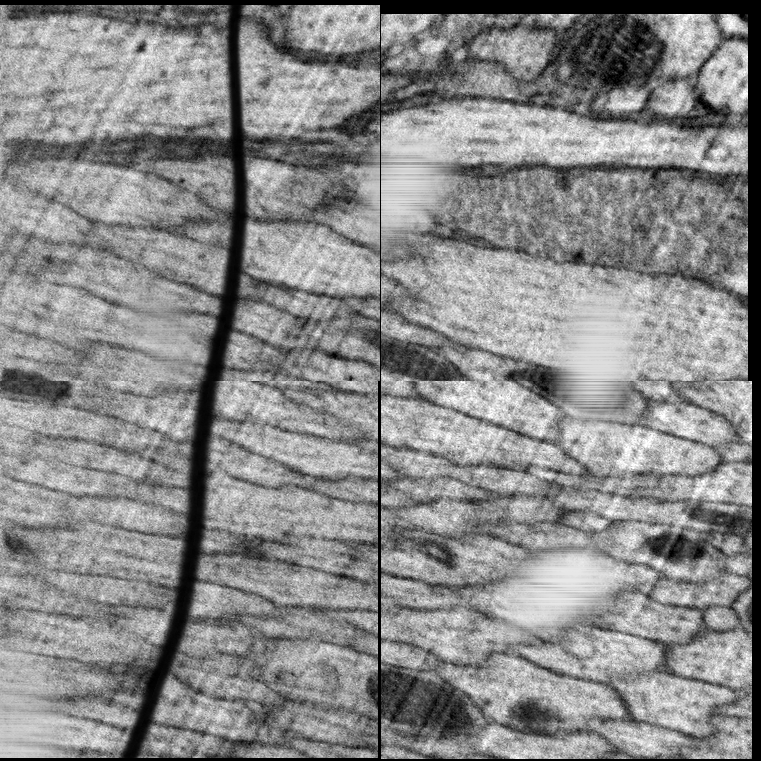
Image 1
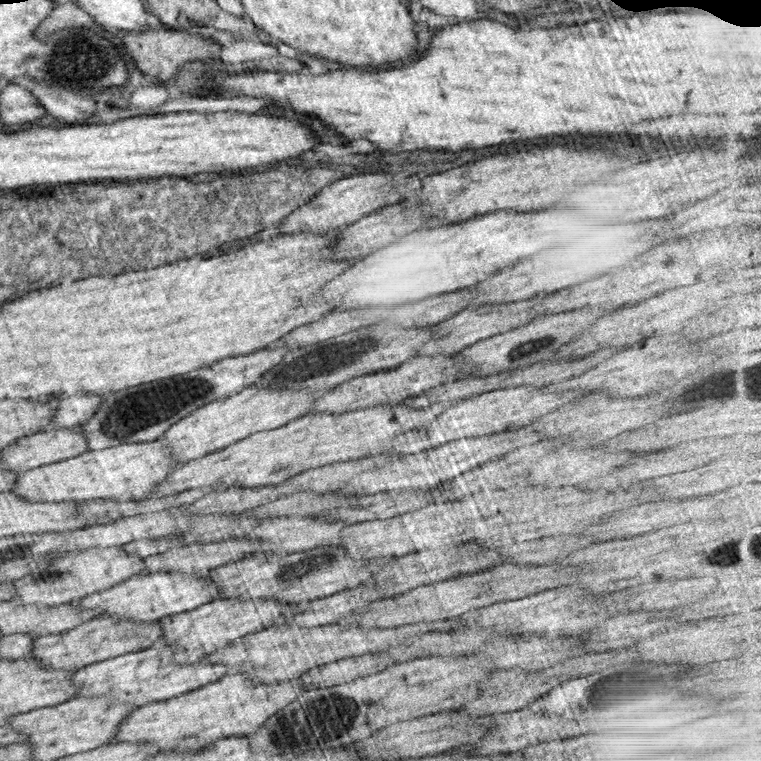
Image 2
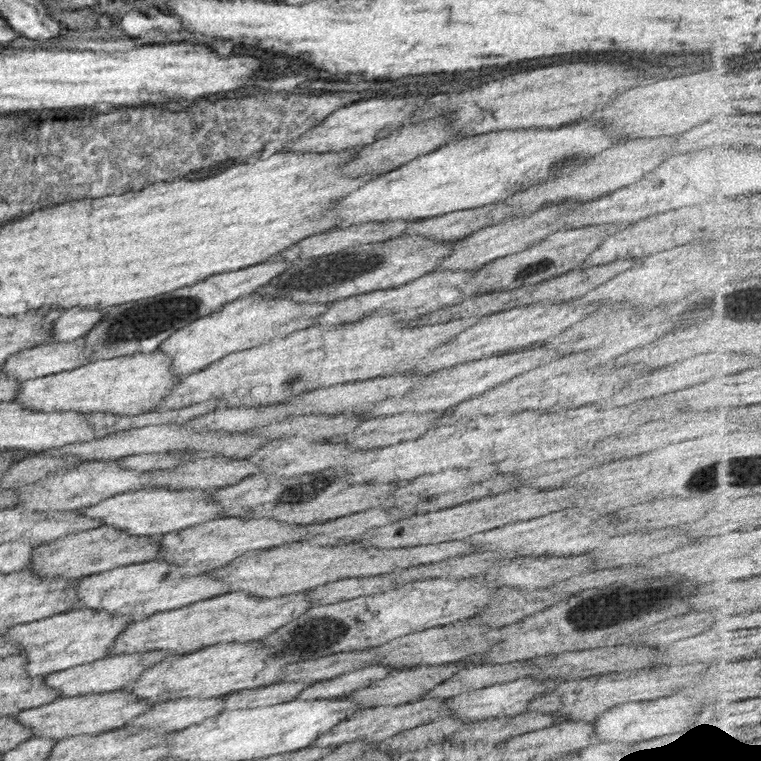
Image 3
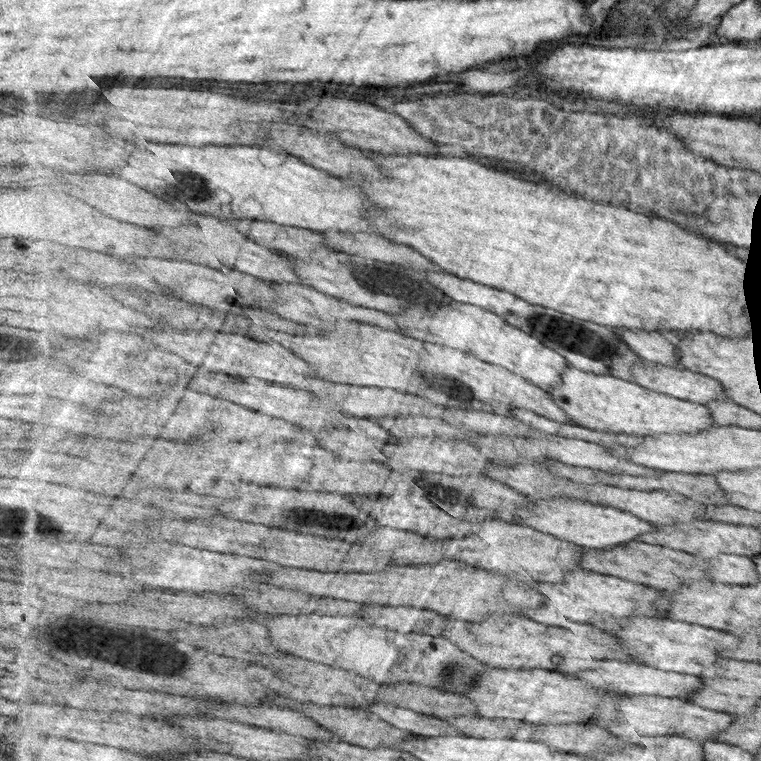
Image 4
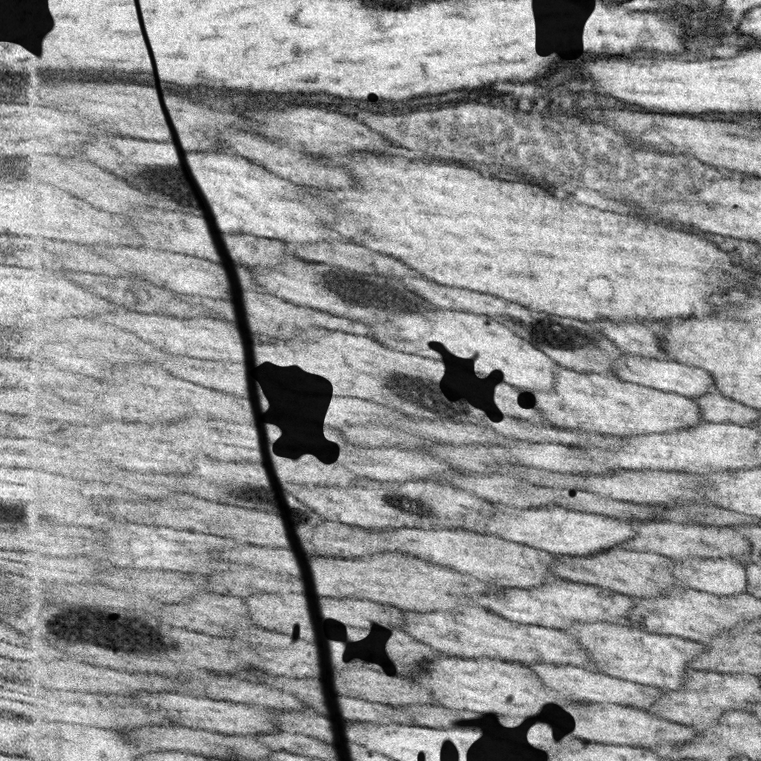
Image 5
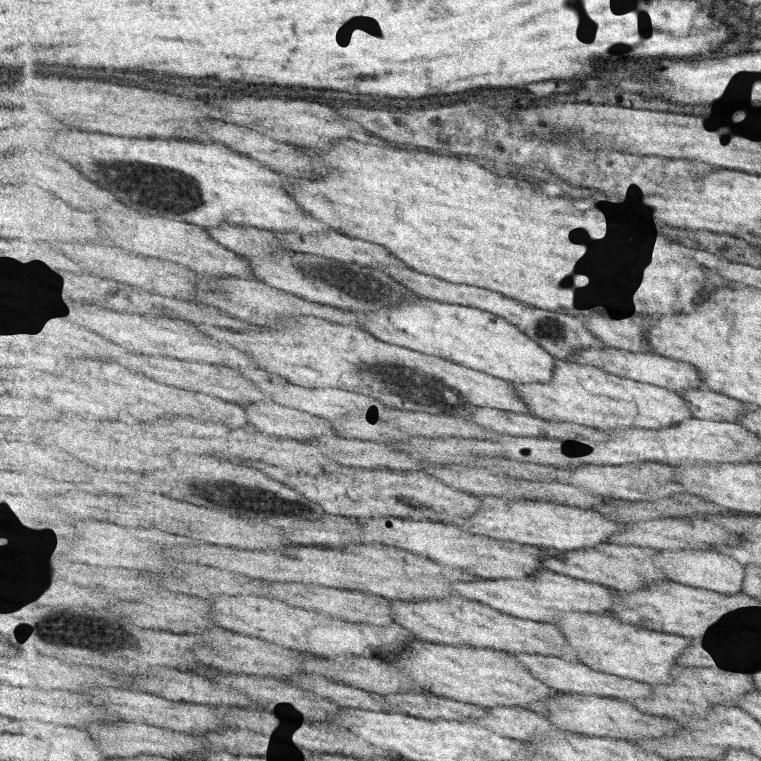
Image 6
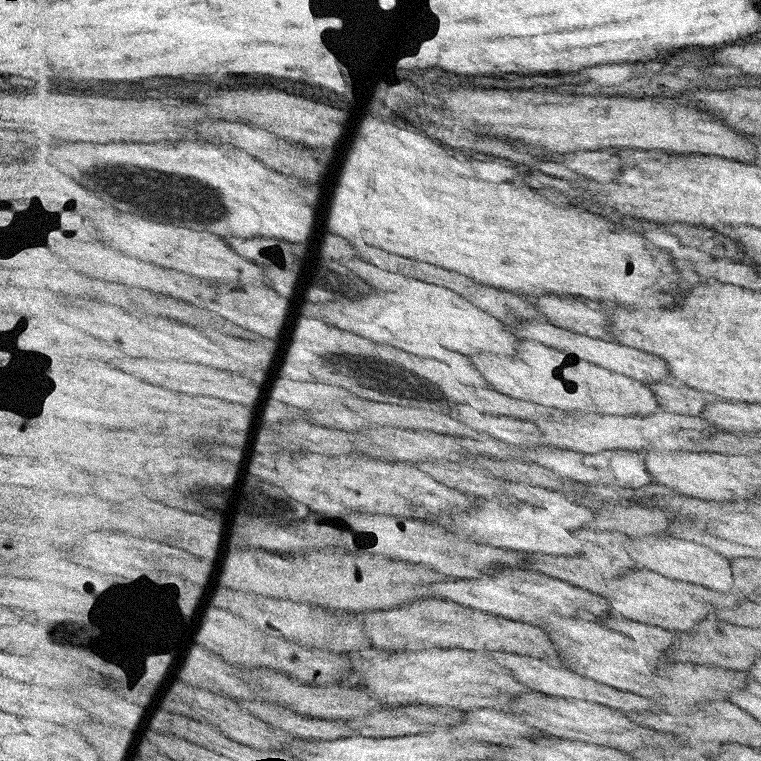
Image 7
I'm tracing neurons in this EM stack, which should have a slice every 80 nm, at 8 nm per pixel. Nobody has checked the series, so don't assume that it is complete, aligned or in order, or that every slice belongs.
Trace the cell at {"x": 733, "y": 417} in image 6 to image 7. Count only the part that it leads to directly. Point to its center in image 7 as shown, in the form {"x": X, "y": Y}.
{"x": 674, "y": 398}

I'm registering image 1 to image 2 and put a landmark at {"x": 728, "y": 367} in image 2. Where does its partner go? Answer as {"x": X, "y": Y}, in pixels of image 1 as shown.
{"x": 10, "y": 367}

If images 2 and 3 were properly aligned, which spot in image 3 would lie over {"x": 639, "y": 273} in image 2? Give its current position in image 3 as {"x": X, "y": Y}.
{"x": 627, "y": 196}

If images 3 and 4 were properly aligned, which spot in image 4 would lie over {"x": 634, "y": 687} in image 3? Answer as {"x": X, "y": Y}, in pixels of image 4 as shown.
{"x": 121, "y": 735}

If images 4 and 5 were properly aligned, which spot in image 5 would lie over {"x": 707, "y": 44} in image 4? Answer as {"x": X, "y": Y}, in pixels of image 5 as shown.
{"x": 719, "y": 53}

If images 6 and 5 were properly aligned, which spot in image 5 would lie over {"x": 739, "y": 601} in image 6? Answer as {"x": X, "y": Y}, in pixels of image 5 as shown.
{"x": 733, "y": 603}

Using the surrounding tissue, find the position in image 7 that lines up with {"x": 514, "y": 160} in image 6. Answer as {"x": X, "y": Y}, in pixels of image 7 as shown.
{"x": 472, "y": 144}

